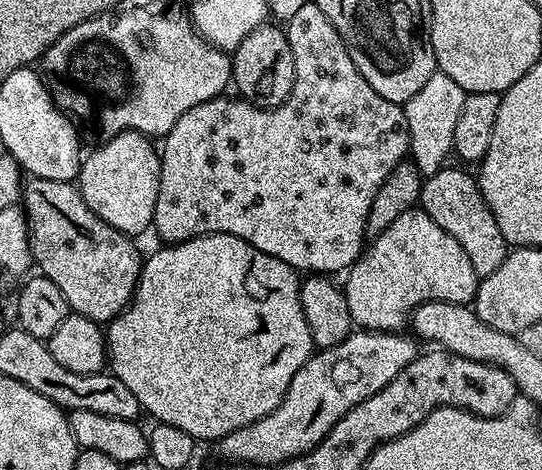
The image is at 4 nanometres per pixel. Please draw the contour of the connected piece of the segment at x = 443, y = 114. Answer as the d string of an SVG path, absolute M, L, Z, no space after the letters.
M437 70L418 93L403 105L404 121L409 133L412 163L423 177L430 177L445 165L453 146L454 129L462 112L467 93L445 72Z

